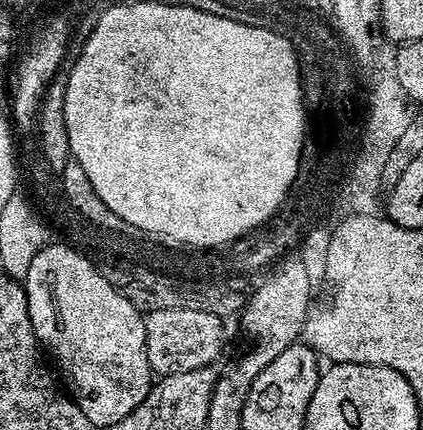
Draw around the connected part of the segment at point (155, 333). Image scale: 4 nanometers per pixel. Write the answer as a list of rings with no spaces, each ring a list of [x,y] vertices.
[[[172,307],[166,310],[154,310],[145,314],[144,343],[148,351],[150,372],[154,375],[183,373],[193,369],[202,369],[205,365],[214,365],[226,345],[224,321],[208,311],[185,310],[184,307]]]

